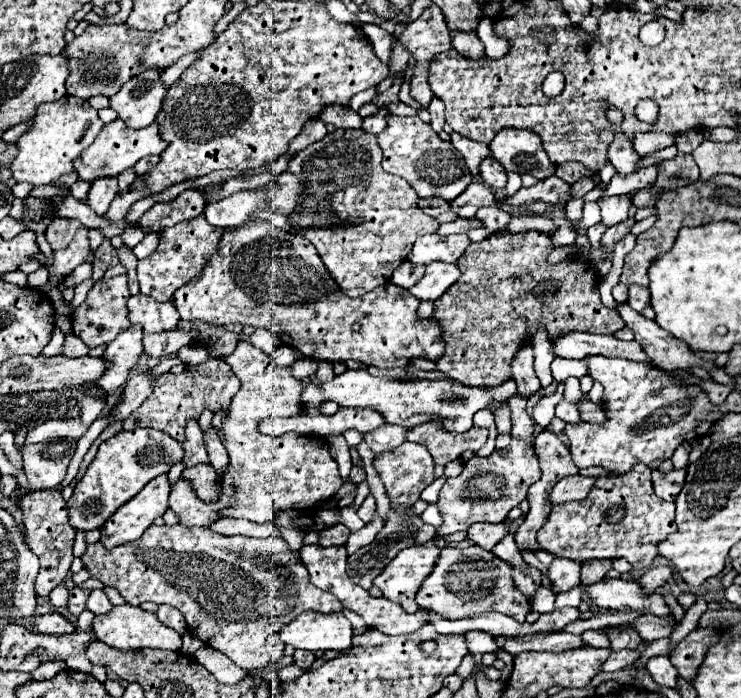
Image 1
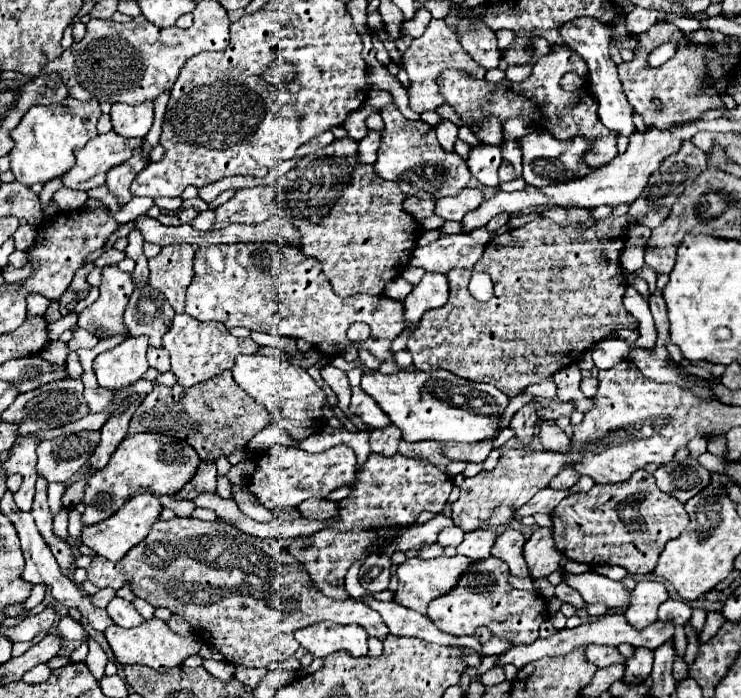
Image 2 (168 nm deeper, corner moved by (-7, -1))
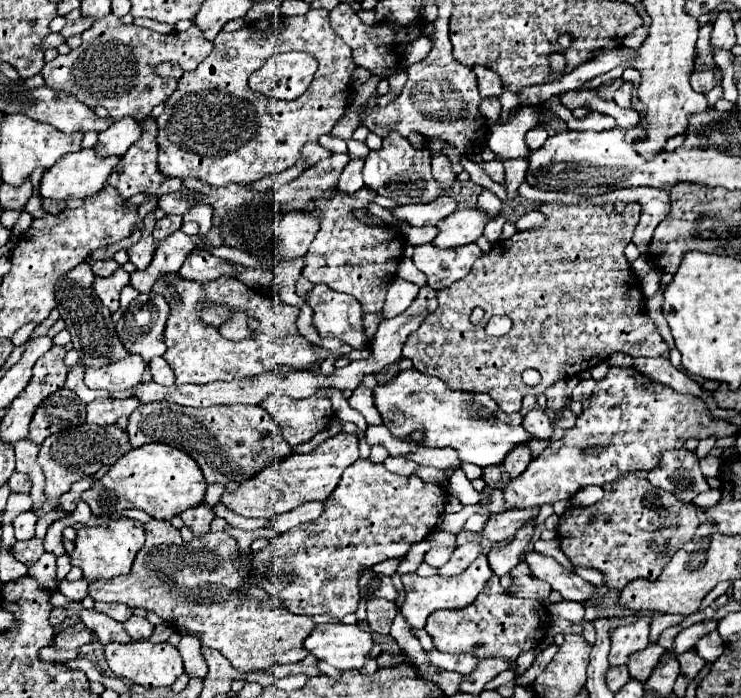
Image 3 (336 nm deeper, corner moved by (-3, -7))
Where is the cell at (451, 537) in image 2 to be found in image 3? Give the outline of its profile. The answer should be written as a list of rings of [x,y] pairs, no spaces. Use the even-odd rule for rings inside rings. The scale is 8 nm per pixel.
[[[434,547],[434,549],[430,549],[430,551],[426,553],[426,559],[424,559],[424,561],[426,561],[430,567],[436,567],[436,569],[438,569],[438,567],[442,567],[442,565],[450,559],[450,553],[452,553],[452,551],[450,551],[448,547]]]

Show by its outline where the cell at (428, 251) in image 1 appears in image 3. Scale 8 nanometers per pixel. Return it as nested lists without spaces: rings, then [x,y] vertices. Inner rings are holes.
[[[432,243],[414,247],[412,261],[428,277],[432,289],[446,289],[452,283],[460,281],[472,269],[472,263],[482,255],[476,243],[456,247],[452,251],[440,251]]]

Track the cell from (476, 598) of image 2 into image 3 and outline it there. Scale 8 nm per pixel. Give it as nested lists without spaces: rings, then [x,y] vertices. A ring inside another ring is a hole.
[[[494,575],[476,603],[464,607],[464,611],[434,611],[424,629],[432,637],[434,647],[442,653],[466,653],[478,659],[498,657],[504,661],[514,661],[520,653],[534,649],[546,637],[548,613],[540,601],[508,595]]]

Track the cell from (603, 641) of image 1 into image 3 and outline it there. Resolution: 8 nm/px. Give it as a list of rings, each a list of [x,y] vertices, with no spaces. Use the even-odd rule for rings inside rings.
[[[652,645],[652,647],[646,647],[644,651],[638,651],[628,661],[630,673],[636,673],[636,679],[638,681],[646,681],[652,675],[654,667],[660,663],[660,657],[664,655],[664,651],[666,649],[660,647],[660,645]]]

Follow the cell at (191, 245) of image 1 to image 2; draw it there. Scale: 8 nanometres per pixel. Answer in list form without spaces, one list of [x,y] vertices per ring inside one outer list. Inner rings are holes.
[[[178,243],[162,247],[156,257],[148,259],[150,285],[164,293],[176,313],[184,313],[186,287],[194,277],[194,253],[196,249],[192,245]]]

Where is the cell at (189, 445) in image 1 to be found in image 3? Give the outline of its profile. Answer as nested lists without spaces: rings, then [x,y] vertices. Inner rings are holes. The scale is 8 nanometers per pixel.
[[[204,503],[202,507],[194,507],[192,511],[184,511],[184,515],[180,515],[184,525],[192,529],[194,537],[202,537],[210,531],[210,523],[214,519],[214,511],[208,509]]]

